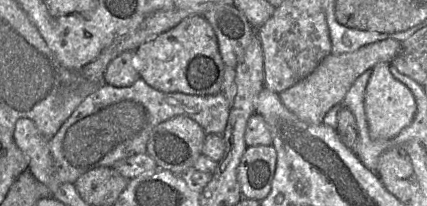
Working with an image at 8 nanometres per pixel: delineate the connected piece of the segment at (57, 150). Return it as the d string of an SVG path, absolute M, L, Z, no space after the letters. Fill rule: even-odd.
M142 78L127 87L104 84L86 97L49 139L58 180L74 184L82 174L91 169L113 167L121 159L146 153L153 128L175 116L192 119L205 133L222 134L228 114L229 103L222 92L214 95L162 92L148 85Z

